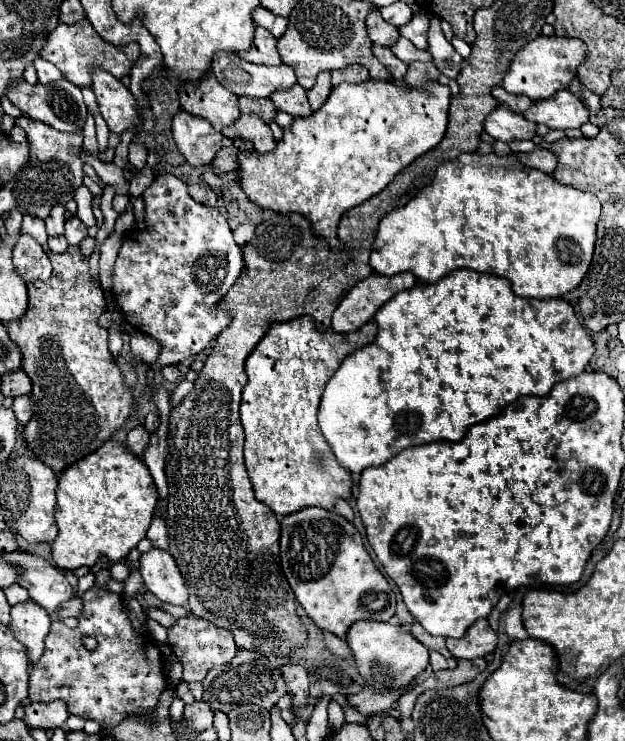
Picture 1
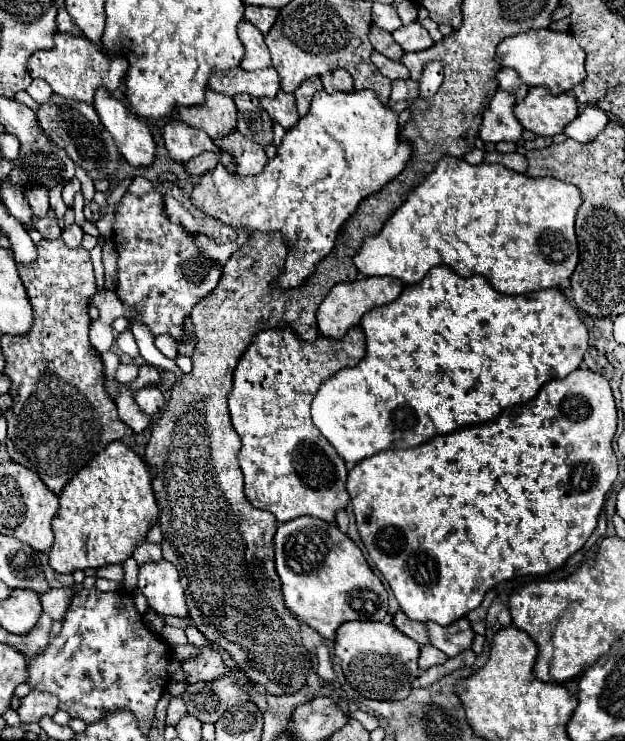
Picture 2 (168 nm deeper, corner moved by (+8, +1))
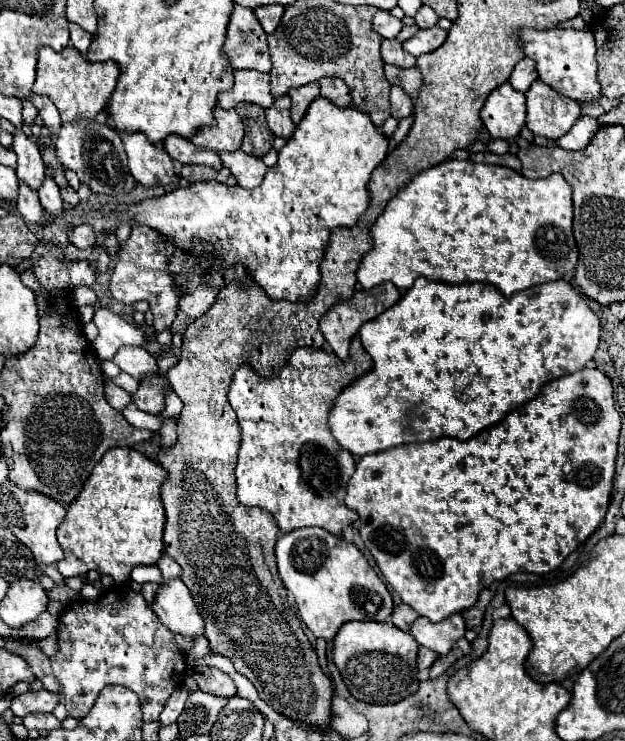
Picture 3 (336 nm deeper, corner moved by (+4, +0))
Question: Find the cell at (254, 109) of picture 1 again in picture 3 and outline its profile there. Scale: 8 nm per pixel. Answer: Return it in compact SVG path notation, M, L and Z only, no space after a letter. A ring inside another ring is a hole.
M237 104L235 110L245 124L245 138L241 150L251 156L263 158L273 148L275 140L275 136L271 136L271 130L267 128L265 110L257 104Z

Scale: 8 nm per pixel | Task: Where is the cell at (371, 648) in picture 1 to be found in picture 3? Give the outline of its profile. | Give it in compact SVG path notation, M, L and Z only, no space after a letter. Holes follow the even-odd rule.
M347 622L333 640L333 662L353 698L367 704L391 704L419 688L417 650L413 636L391 622Z

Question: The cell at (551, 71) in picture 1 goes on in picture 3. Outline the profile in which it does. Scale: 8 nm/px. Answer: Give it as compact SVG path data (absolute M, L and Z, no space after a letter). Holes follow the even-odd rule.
M591 26L583 30L575 28L551 28L551 30L531 30L525 28L521 32L523 52L525 56L537 62L539 78L549 84L555 92L573 98L577 102L597 100L599 82L597 82L597 60L595 60L595 36Z

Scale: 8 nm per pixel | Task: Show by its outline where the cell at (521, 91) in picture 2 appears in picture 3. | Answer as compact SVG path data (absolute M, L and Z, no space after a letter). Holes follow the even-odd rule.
M523 58L517 62L517 66L513 68L513 74L509 78L509 82L513 84L515 90L519 92L527 92L529 86L537 80L537 68L535 68L535 62L529 60L529 58Z

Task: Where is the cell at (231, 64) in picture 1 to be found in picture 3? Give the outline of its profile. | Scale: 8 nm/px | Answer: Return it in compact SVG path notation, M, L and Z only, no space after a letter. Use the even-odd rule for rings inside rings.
M235 70L235 84L231 90L219 94L219 106L225 110L235 108L239 102L257 104L261 108L269 108L273 104L269 92L269 74L261 74L255 70Z

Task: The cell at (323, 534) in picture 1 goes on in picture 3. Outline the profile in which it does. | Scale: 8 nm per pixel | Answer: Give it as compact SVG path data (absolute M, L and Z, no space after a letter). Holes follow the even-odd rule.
M299 528L277 540L275 554L281 580L295 596L301 620L317 638L333 640L345 622L383 622L393 612L393 600L383 580L369 566L359 548L343 536L331 536L323 532L323 528Z

